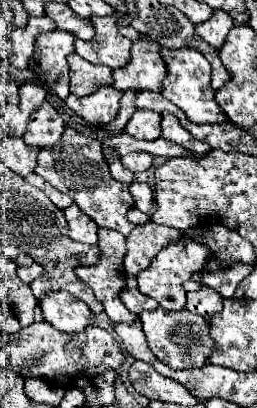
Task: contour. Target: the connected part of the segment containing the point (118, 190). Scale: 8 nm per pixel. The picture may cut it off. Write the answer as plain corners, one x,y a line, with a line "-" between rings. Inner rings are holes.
66,128
60,142
40,150
38,166
34,172
54,188
68,194
80,206
80,210
86,212
98,226
112,228
124,236
128,236
134,230
134,224
128,222
126,218
126,212
134,206
134,200
128,192
128,184
116,182
108,174
108,164
104,162
102,144
96,138
84,136
74,128

